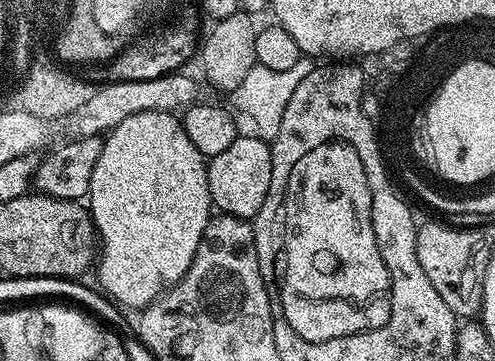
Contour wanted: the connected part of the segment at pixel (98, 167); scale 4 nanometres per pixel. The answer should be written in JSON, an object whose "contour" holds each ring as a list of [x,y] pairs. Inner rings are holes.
{"contour":[[[172,112],[131,114],[131,118],[123,118],[123,122],[119,122],[119,126],[112,128],[104,137],[104,141],[103,154],[99,154],[99,162],[95,162],[95,171],[91,174],[91,186],[87,197],[89,215],[93,218],[95,236],[99,241],[99,259],[95,264],[95,273],[97,272],[97,280],[102,285],[97,284],[118,305],[124,306],[126,309],[140,310],[148,308],[153,301],[160,300],[169,289],[176,286],[183,278],[183,274],[187,274],[187,270],[195,258],[195,250],[199,246],[205,228],[211,219],[211,201],[209,199],[209,187],[207,186],[207,157],[199,150],[195,150],[191,138],[187,138],[184,123]]]}

